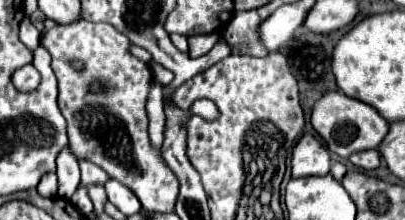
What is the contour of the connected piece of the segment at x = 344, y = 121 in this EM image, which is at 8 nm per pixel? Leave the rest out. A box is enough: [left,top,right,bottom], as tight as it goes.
[311,90,389,158]

